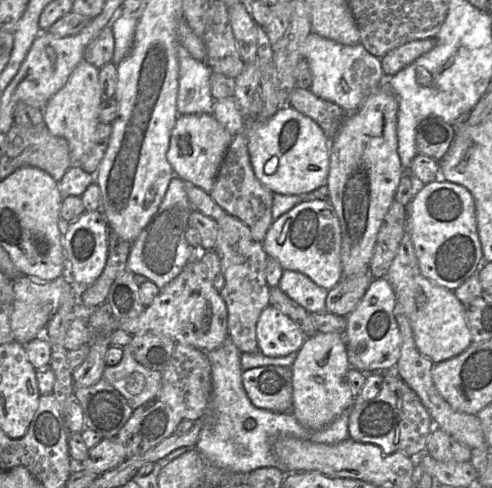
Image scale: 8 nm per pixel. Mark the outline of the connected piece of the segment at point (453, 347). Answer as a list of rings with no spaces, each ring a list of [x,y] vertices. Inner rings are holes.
[[[407,227],[385,278],[388,279],[395,293],[397,312],[403,313],[410,323],[417,350],[433,364],[461,354],[473,343],[464,306],[457,299],[454,291],[422,276]]]

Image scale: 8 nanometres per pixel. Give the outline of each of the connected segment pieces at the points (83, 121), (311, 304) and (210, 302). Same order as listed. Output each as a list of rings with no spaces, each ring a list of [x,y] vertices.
[[[82,59],[65,85],[43,108],[43,121],[49,132],[67,141],[72,165],[79,165],[94,145],[96,129],[100,123],[99,108],[102,103],[98,75],[99,69]]]
[[[284,270],[278,286],[308,313],[326,312],[325,301],[329,290],[318,286],[306,275],[292,270]]]
[[[198,256],[191,259],[180,274],[160,289],[152,303],[137,317],[115,320],[115,329],[131,336],[144,333],[164,335],[180,343],[208,353],[227,338],[227,311],[219,292],[209,281],[205,267]]]

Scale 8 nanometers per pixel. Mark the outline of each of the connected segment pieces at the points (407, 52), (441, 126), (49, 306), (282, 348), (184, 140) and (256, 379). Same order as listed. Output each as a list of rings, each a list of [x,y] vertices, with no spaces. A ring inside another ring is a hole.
[[[435,38],[416,40],[389,51],[381,58],[385,82],[387,78],[397,74],[400,70],[409,66],[419,57],[429,52],[435,44]]]
[[[438,116],[423,119],[416,130],[418,154],[441,161],[448,152],[455,136],[455,126]]]
[[[68,274],[50,282],[32,280],[25,275],[17,275],[12,279],[13,311],[10,319],[14,341],[25,346],[36,337],[42,336],[51,317],[58,309],[64,287],[69,287]]]
[[[272,305],[263,309],[256,323],[257,346],[267,357],[298,352],[306,338],[292,319]]]
[[[213,114],[178,115],[167,151],[167,159],[175,176],[209,194],[233,138]]]
[[[262,366],[243,370],[243,389],[253,406],[278,413],[291,412],[292,372],[288,367]]]

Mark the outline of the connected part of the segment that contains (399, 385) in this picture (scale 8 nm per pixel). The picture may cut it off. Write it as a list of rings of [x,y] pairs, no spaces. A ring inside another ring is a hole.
[[[395,369],[383,373],[380,392],[371,400],[353,403],[349,409],[349,438],[378,446],[384,453],[402,452],[418,457],[425,452],[433,421],[417,394],[400,378]]]

